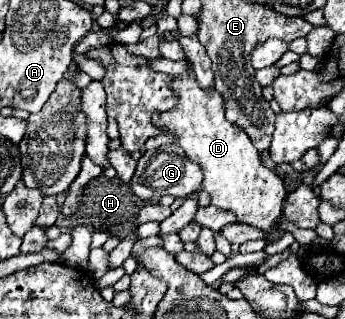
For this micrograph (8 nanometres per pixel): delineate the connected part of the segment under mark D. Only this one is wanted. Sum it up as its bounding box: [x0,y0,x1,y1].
[152,74,288,240]

